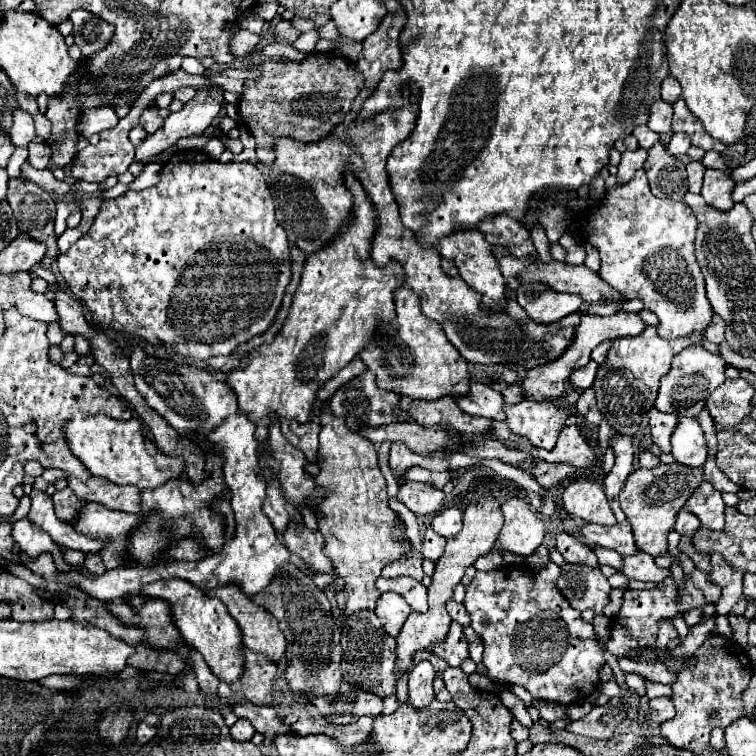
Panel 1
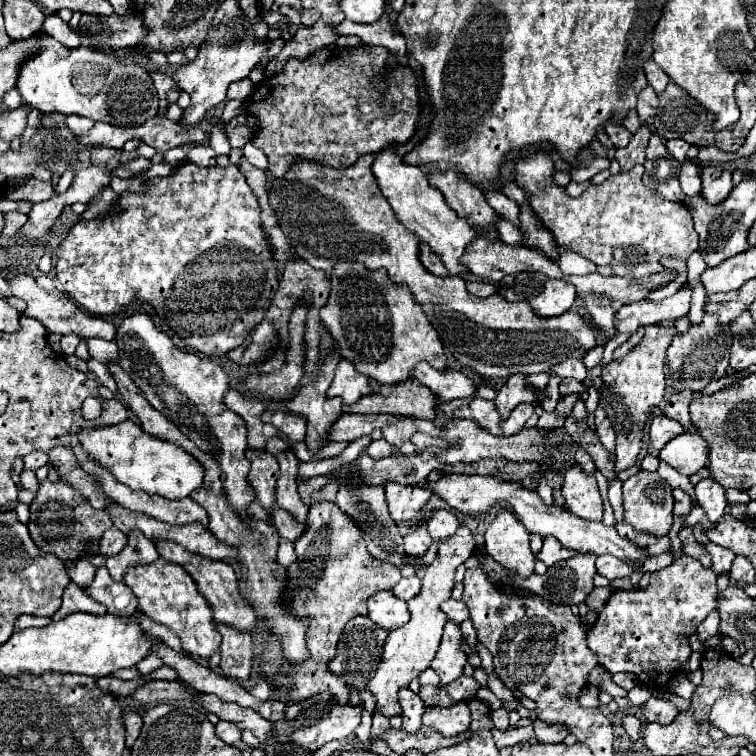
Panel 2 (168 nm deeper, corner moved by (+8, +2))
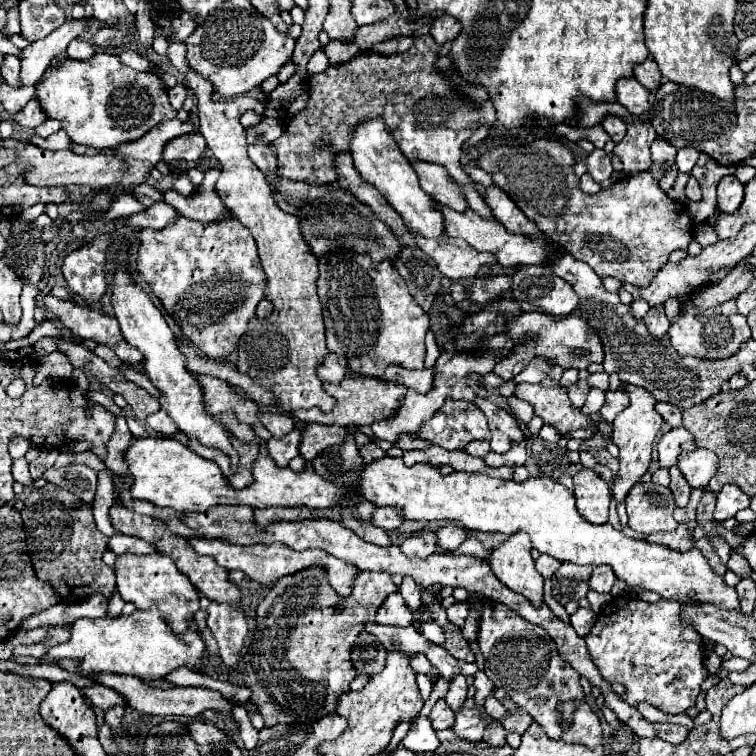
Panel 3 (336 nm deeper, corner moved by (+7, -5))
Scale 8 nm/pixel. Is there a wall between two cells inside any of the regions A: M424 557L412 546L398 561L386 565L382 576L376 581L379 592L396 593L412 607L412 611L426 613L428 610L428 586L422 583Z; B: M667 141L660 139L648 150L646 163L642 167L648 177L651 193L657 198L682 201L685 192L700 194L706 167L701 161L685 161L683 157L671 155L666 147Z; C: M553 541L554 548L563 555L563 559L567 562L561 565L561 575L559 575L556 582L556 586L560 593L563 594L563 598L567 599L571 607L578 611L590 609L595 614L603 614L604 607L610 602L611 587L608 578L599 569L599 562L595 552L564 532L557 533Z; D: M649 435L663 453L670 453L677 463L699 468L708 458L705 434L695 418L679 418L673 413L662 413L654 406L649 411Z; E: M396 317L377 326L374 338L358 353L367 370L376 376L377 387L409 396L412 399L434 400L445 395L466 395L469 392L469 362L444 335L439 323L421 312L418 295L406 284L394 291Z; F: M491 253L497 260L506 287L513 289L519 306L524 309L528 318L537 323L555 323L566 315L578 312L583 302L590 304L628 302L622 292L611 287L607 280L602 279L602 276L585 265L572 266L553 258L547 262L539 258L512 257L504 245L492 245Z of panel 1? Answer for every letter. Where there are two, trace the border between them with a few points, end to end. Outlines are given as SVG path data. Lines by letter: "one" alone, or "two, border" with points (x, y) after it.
A: two, border (382, 576), (408, 575), (420, 579)
B: two, border (687, 161), (685, 172), (687, 175), (688, 191)
C: two, border (567, 563), (583, 564), (598, 566)
D: two, border (680, 419), (672, 430), (669, 439), (671, 453)
E: one
F: two, border (515, 291), (523, 282), (532, 279), (545, 282), (556, 290), (577, 294), (584, 301)

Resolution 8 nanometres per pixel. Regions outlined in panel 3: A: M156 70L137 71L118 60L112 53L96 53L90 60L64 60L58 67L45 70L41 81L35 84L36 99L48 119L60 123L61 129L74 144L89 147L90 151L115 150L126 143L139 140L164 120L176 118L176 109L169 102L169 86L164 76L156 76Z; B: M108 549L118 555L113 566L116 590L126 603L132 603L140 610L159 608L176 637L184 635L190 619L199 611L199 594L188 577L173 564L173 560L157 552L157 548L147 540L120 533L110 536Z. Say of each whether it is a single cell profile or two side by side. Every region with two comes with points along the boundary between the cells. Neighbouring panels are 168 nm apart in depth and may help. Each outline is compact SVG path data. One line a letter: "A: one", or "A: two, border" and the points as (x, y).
A: one
B: two, border (156, 551), (145, 554), (126, 552), (118, 555)

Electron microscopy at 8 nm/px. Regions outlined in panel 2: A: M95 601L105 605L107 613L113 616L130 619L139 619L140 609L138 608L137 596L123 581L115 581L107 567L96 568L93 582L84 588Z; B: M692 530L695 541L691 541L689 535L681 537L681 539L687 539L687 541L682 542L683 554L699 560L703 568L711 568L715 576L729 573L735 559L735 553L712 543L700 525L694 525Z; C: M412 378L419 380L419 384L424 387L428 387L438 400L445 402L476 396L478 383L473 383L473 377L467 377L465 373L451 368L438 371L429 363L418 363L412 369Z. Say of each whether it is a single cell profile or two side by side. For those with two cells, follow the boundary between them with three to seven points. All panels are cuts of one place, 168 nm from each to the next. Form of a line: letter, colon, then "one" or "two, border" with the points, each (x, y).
A: one
B: two, border (695, 540), (710, 556), (711, 567)
C: one

